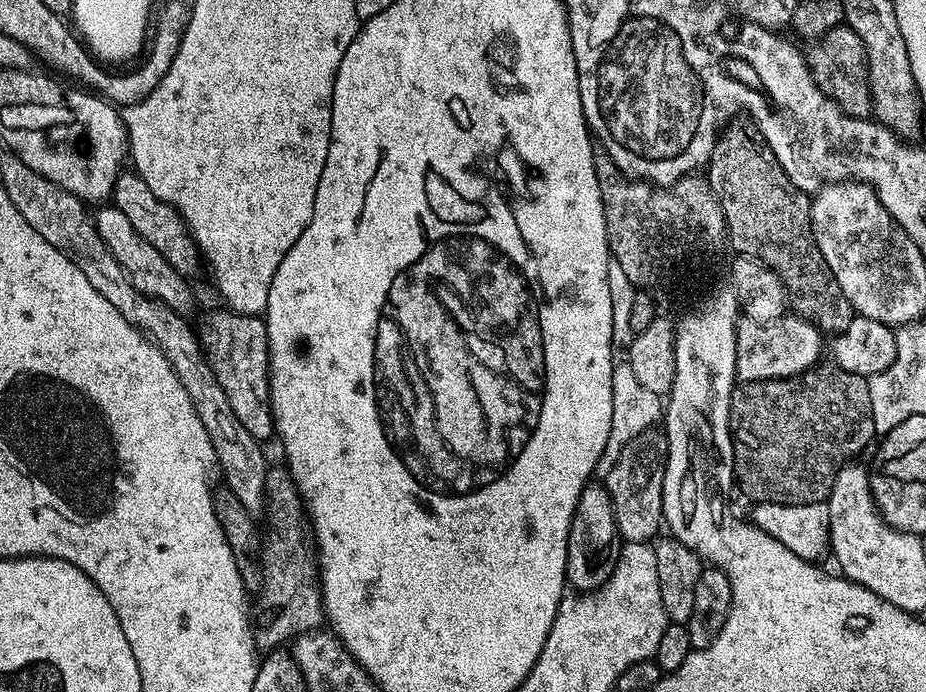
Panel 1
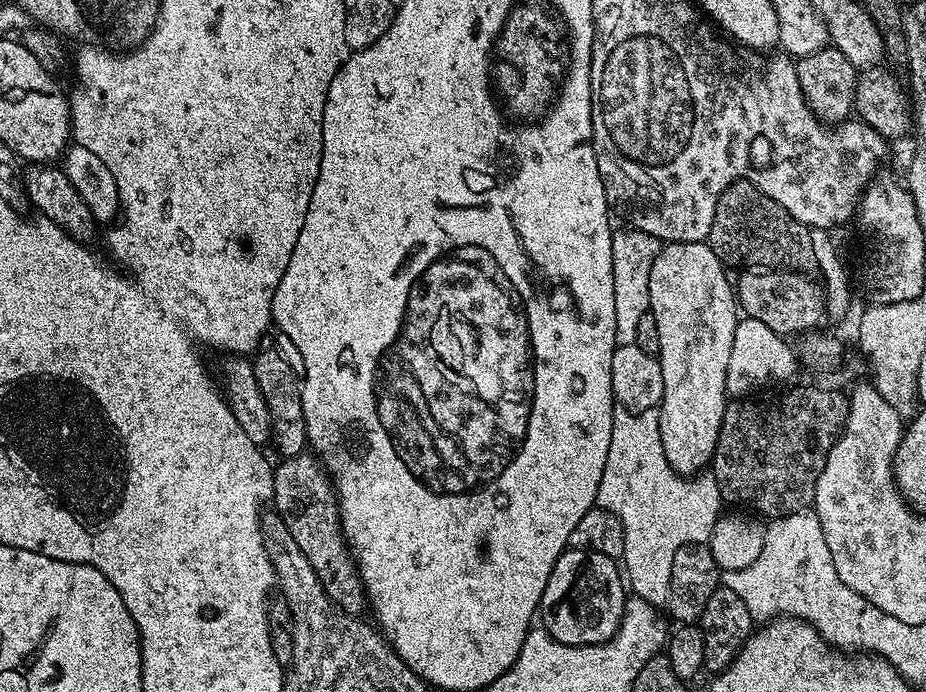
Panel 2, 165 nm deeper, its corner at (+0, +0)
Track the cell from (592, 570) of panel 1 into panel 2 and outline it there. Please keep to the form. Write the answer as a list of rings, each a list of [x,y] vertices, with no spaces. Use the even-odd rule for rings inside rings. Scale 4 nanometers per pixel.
[[[568,548],[558,558],[558,562],[554,562],[550,578],[546,582],[546,590],[538,609],[539,623],[545,632],[549,632],[555,640],[563,644],[582,646],[606,642],[620,625],[626,599],[624,588],[626,592],[626,580],[622,575],[621,565],[613,557],[592,552],[589,548]]]

